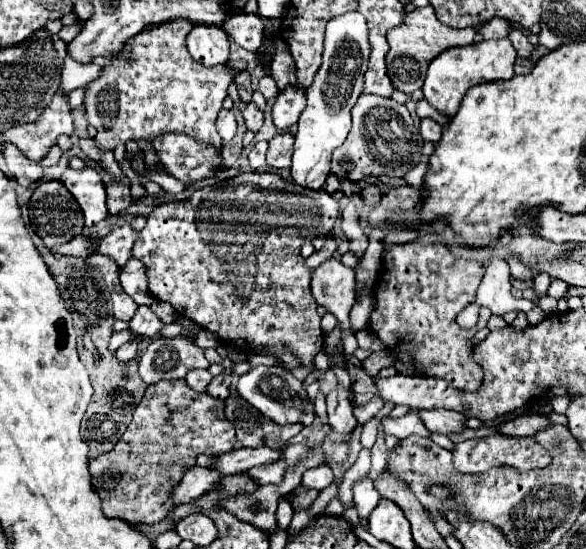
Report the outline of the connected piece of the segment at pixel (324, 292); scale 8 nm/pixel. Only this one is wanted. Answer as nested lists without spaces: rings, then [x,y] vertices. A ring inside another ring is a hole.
[[[331,258],[311,272],[311,294],[319,306],[337,318],[346,356],[353,356],[358,348],[351,334],[349,312],[355,304],[355,270]]]

